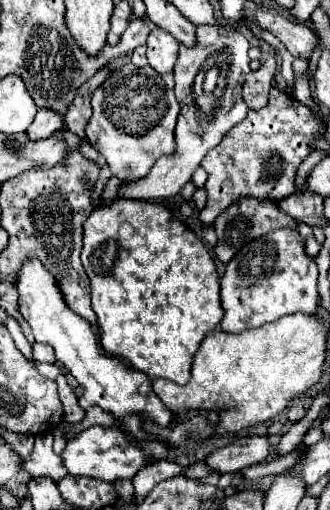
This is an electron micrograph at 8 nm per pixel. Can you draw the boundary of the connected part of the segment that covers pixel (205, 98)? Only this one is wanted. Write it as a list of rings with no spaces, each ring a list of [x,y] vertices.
[[[196,26],[198,46],[180,46],[180,56],[174,66],[176,78],[176,98],[180,102],[180,116],[176,124],[176,152],[170,156],[162,156],[150,170],[146,178],[138,182],[130,182],[122,186],[118,196],[124,198],[168,198],[176,196],[182,186],[192,178],[194,170],[200,166],[202,158],[220,144],[222,136],[246,118],[248,106],[242,100],[242,84],[250,72],[248,40],[236,32],[232,26]]]

